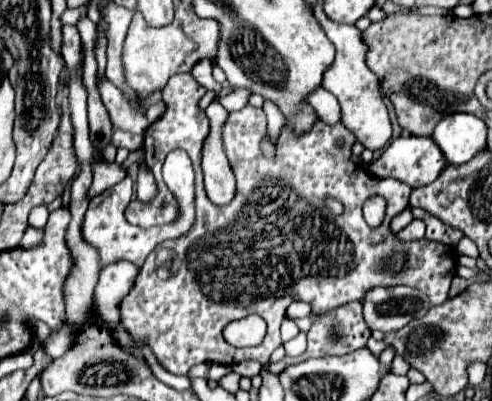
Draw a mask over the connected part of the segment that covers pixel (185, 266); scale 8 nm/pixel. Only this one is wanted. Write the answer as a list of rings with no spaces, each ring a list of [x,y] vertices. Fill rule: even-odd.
[[[177,74],[169,78],[169,84],[163,88],[163,102],[167,104],[167,112],[147,128],[143,144],[145,164],[155,176],[157,194],[151,202],[133,200],[125,210],[125,218],[137,226],[159,226],[173,222],[177,216],[177,200],[165,186],[161,166],[165,162],[165,156],[175,148],[183,148],[189,154],[195,170],[195,226],[191,226],[191,230],[183,238],[161,242],[151,252],[151,296],[139,296],[137,284],[133,284],[129,294],[119,304],[119,316],[125,332],[133,338],[135,344],[147,344],[153,350],[157,362],[167,372],[185,376],[191,366],[217,360],[221,360],[219,364],[223,366],[233,366],[245,360],[257,360],[261,364],[267,364],[271,352],[281,344],[279,326],[289,302],[293,300],[305,300],[313,306],[313,312],[321,314],[345,302],[361,300],[365,292],[375,286],[397,284],[405,284],[425,292],[431,304],[443,304],[449,298],[449,286],[455,276],[453,268],[457,264],[453,248],[441,242],[423,242],[421,246],[421,242],[403,244],[395,240],[395,236],[389,230],[389,222],[393,218],[391,212],[401,212],[403,208],[407,208],[411,186],[389,178],[379,180],[367,174],[365,168],[359,168],[359,164],[353,162],[349,154],[349,148],[355,142],[355,138],[343,124],[327,126],[323,122],[317,122],[313,130],[307,132],[303,138],[295,138],[287,130],[283,130],[277,148],[277,160],[271,162],[259,150],[259,142],[267,134],[265,112],[253,106],[245,106],[239,112],[231,112],[229,122],[223,128],[223,142],[231,170],[237,180],[237,192],[227,206],[211,204],[201,174],[201,146],[209,132],[209,120],[203,112],[197,110],[197,102],[206,92],[207,90],[199,86],[191,74]],[[325,196],[333,196],[343,202],[343,216],[331,216],[327,212],[327,208],[323,206]],[[371,196],[383,196],[387,202],[385,220],[377,228],[369,228],[363,220],[363,204]],[[399,248],[405,248],[403,254],[407,254],[407,266],[403,266],[399,274],[387,274],[387,270],[381,270],[381,266],[387,260],[387,254],[395,254],[395,250]],[[249,314],[259,314],[261,318],[265,318],[269,326],[265,342],[257,348],[235,348],[227,344],[227,340],[223,338],[223,326],[227,326],[231,320],[245,318]]]

